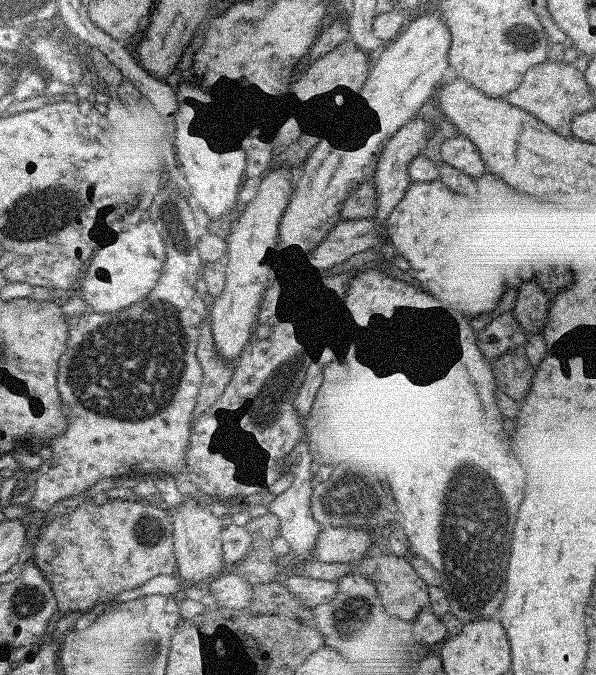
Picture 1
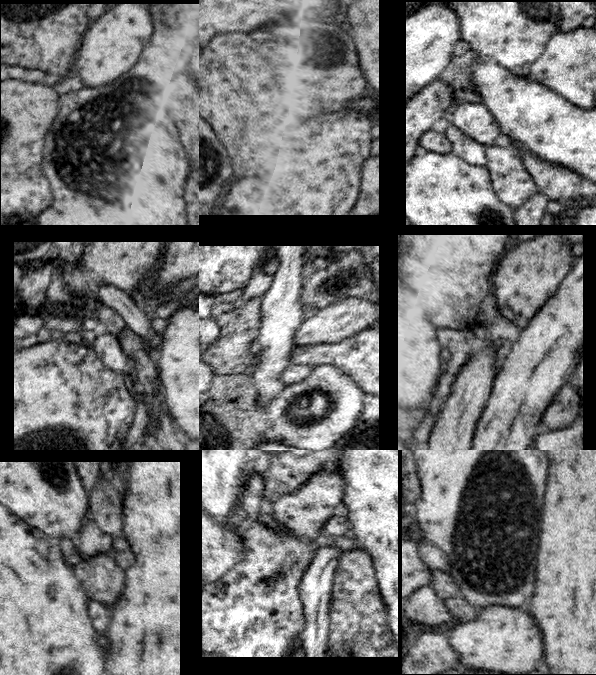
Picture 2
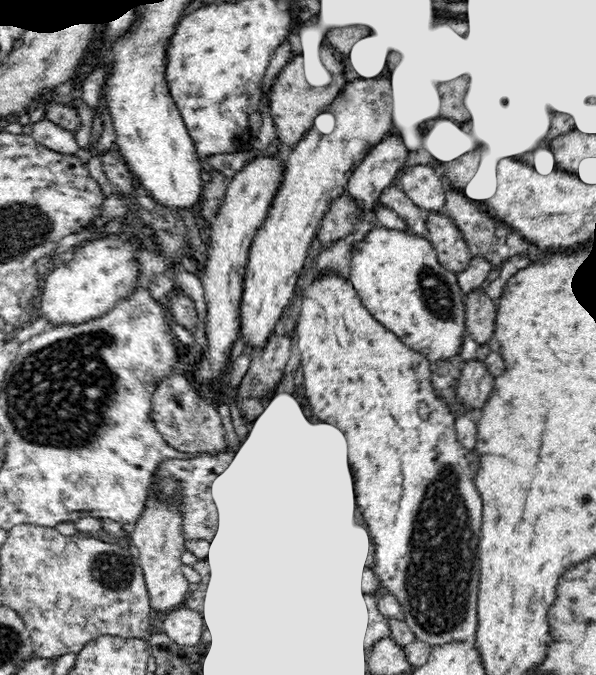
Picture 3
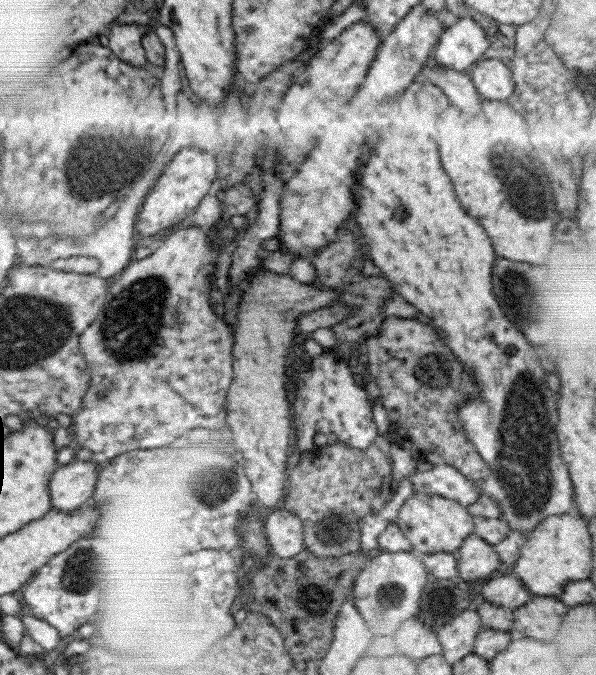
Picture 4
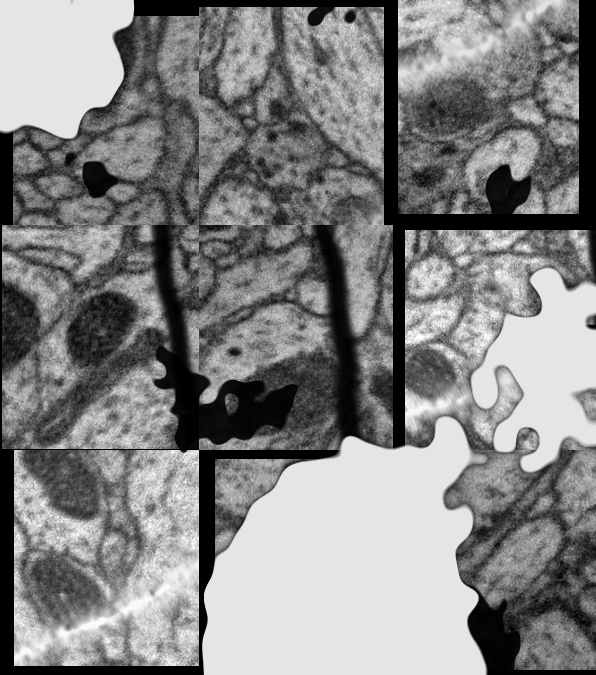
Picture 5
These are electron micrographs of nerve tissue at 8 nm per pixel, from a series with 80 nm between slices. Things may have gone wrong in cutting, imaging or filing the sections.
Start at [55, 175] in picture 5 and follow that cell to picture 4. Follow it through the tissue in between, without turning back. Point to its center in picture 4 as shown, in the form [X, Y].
[510, 591]

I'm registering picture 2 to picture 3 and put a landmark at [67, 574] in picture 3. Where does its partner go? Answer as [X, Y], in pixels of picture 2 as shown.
[264, 78]

